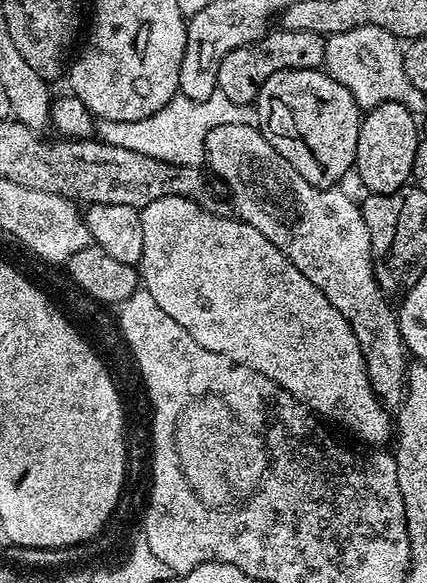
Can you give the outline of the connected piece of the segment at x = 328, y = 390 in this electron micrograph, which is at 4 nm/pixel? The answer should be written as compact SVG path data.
M163 197L150 203L145 209L141 209L140 218L144 234L142 235L142 259L138 266L138 272L142 287L146 291L150 291L150 295L154 295L154 303L158 303L158 307L162 307L162 311L166 311L166 315L170 315L170 319L174 319L174 323L178 323L178 327L182 327L182 331L186 331L186 335L190 335L190 339L194 339L194 343L198 343L198 347L206 347L206 351L218 351L218 355L226 355L226 359L234 359L234 363L245 365L250 367L250 371L258 371L262 375L266 375L266 379L281 385L295 401L302 402L317 417L325 422L333 421L338 428L345 429L350 436L365 441L368 444L365 446L387 446L384 444L387 441L389 444L394 437L394 417L384 402L377 397L376 392L372 390L360 344L350 323L342 315L342 311L335 309L326 299L326 295L322 295L322 291L318 287L314 287L314 284L310 283L309 279L306 279L305 275L302 275L294 267L294 263L274 243L270 243L270 240L266 239L261 231L256 230L253 225L247 225L246 222L235 216L215 217L216 215L215 212L205 209L204 206L197 205L189 197Z

